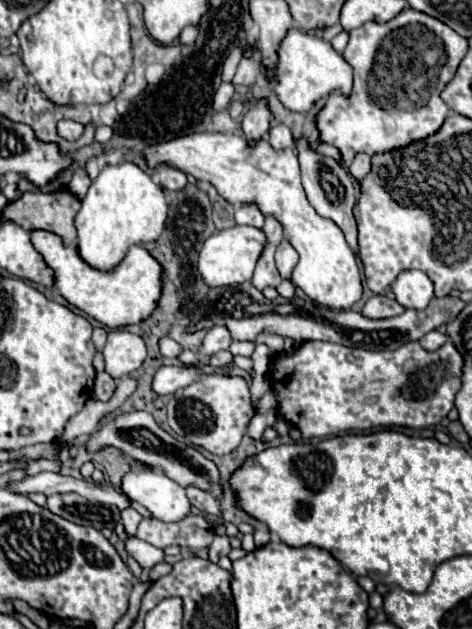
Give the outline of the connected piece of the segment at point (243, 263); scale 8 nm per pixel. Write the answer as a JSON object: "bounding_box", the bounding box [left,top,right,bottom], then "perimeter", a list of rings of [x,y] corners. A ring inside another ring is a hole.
{"bounding_box":[198,226,264,288],"perimeter":[[[232,226],[228,230],[220,230],[208,236],[208,240],[204,240],[198,256],[198,274],[202,276],[204,284],[208,284],[210,288],[242,284],[252,278],[252,272],[262,248],[264,248],[264,232],[258,228]]]}

